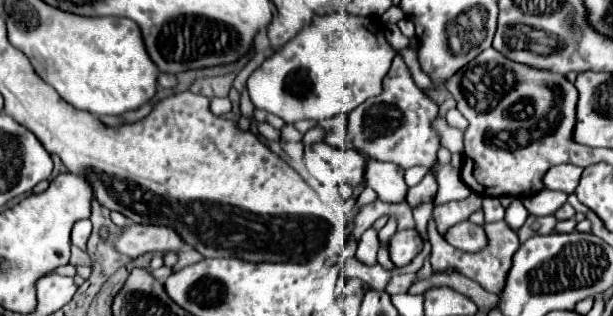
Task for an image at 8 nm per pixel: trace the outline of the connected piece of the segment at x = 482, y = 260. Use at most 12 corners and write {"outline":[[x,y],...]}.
{"outline":[[505,221],[485,223],[489,245],[465,253],[429,227],[431,267],[503,291],[519,243]]}

